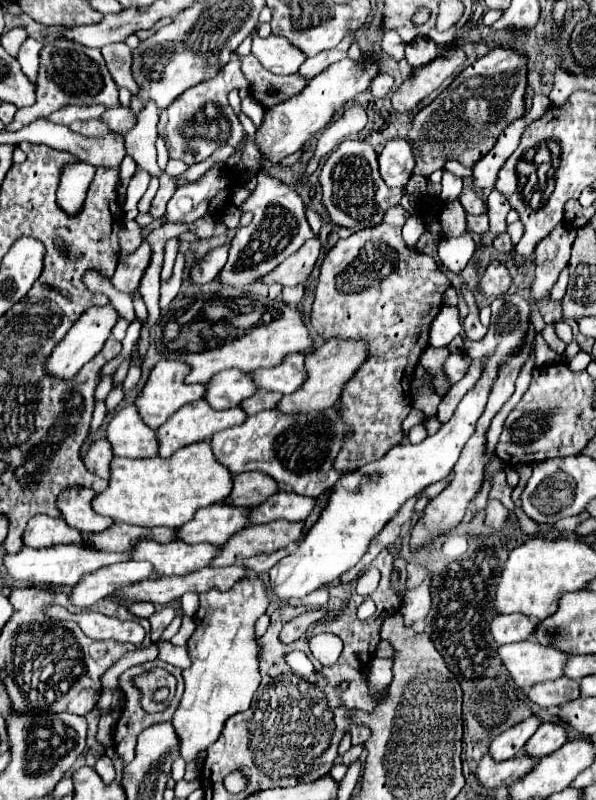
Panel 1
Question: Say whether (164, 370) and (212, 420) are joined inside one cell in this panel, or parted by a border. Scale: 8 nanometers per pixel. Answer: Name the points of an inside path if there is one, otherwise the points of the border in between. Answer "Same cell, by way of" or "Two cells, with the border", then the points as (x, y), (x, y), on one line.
Two cells, with the border (156, 430), (161, 428), (161, 425), (164, 425), (165, 421), (168, 421), (169, 417), (172, 417), (181, 407), (203, 398)

